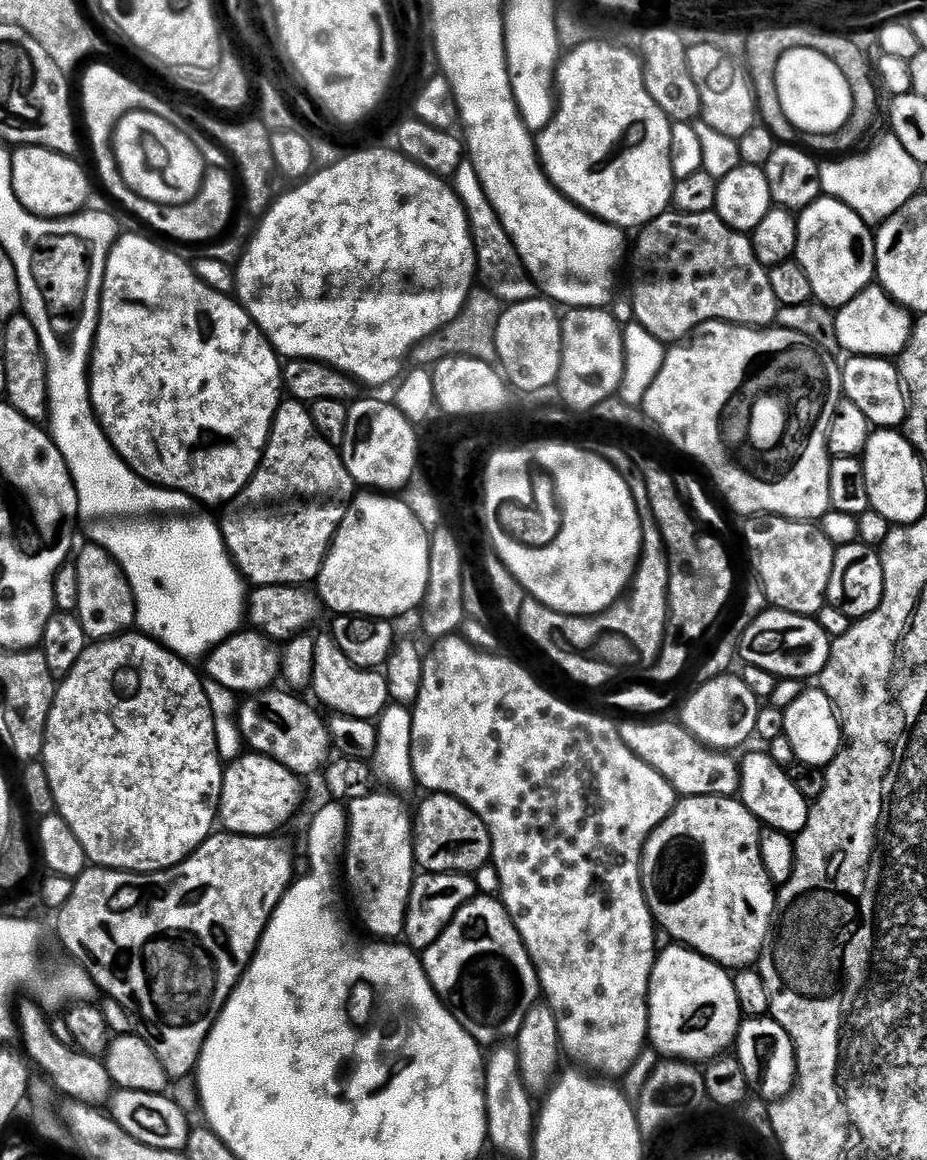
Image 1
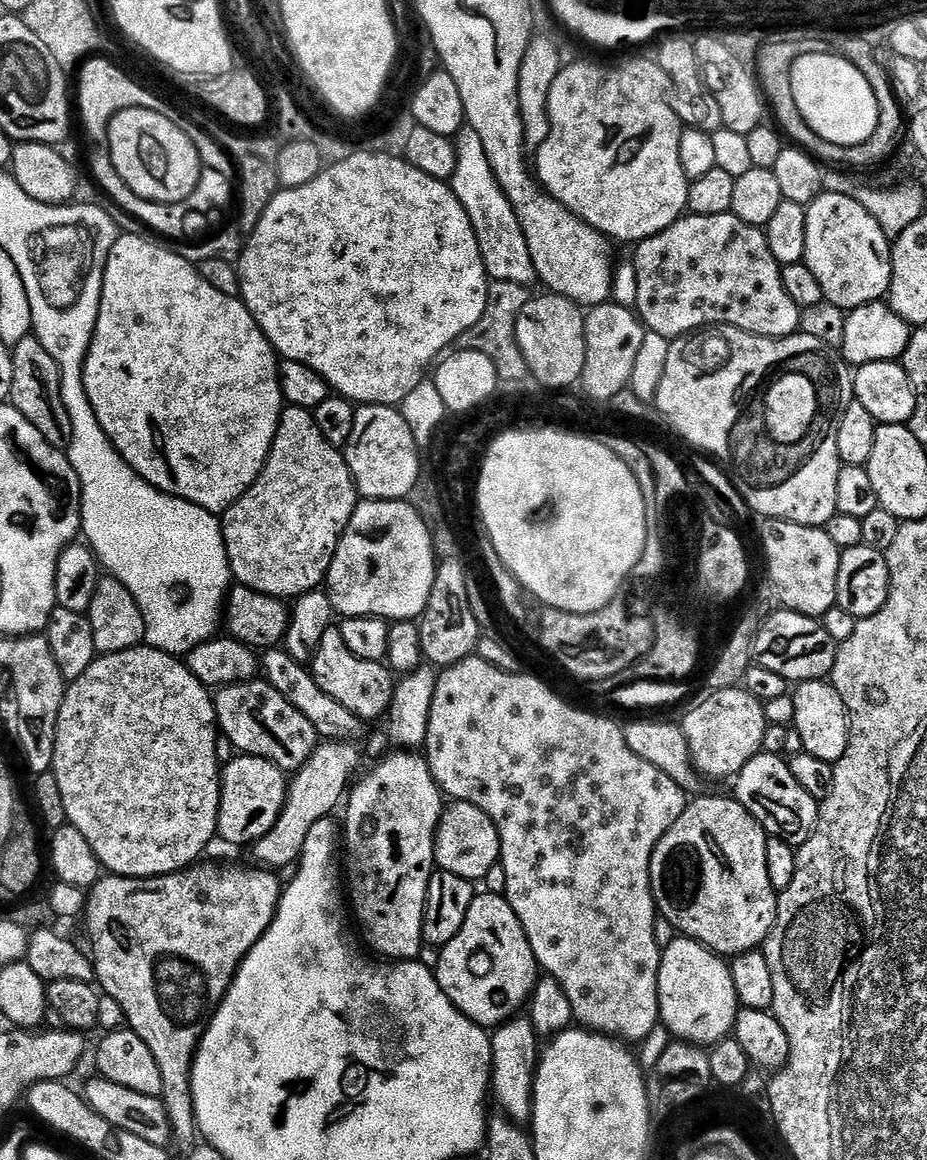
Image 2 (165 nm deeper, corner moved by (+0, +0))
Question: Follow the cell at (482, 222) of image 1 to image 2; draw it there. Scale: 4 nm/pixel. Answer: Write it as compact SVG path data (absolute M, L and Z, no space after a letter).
M465 126L456 133L454 143L456 169L452 175L450 187L458 198L458 202L462 202L474 226L474 234L478 238L478 250L482 254L485 270L488 271L492 280L531 285L537 279L537 275L534 262L530 258L530 246L526 246L526 234L522 234L518 214L514 214L514 206L506 198L486 158L482 138L478 138L478 134L474 134L472 128Z

